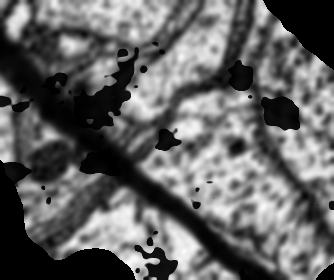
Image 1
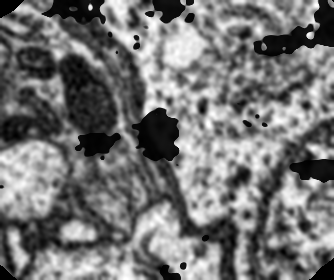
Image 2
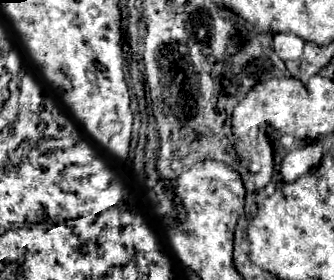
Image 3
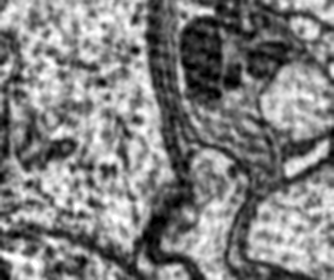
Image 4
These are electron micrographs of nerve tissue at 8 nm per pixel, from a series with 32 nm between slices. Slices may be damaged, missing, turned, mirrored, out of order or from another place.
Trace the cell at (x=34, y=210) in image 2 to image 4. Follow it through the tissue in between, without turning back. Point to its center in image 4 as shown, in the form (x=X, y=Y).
(x=301, y=103)

